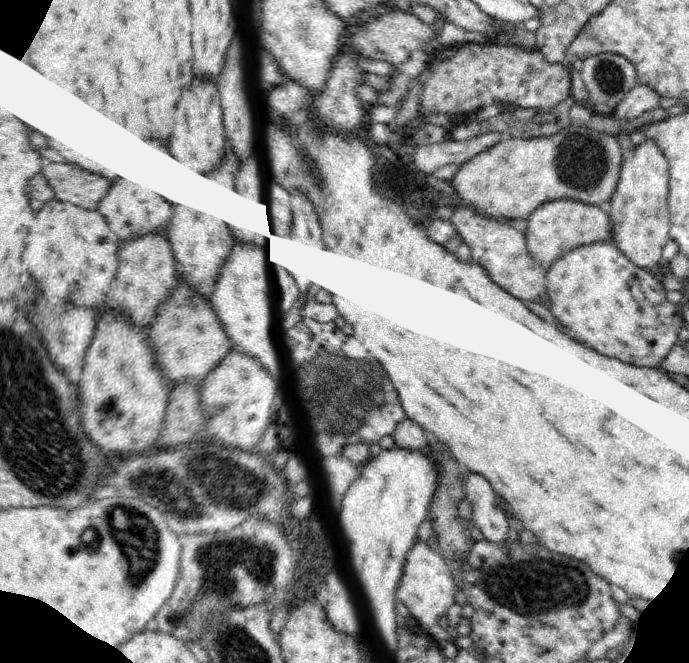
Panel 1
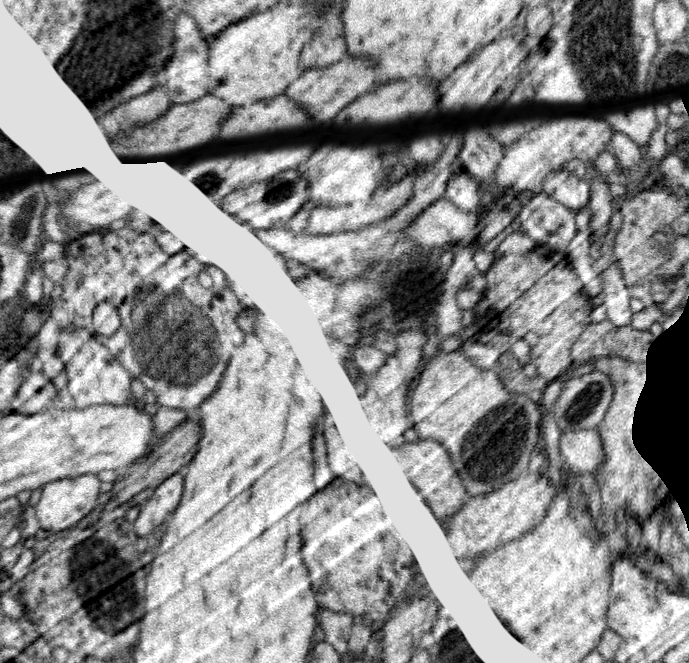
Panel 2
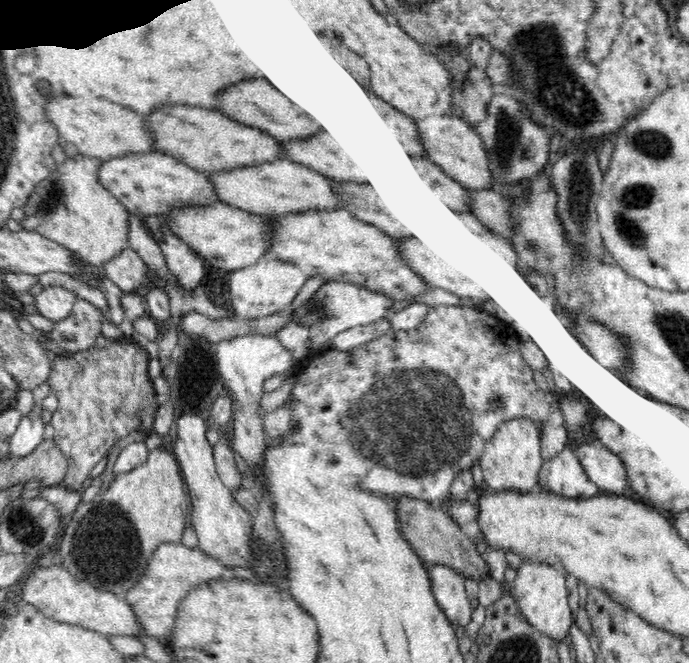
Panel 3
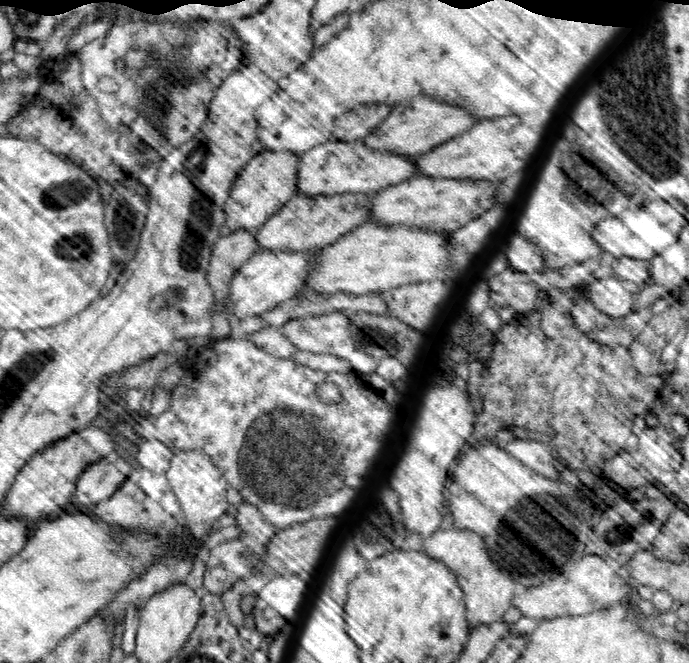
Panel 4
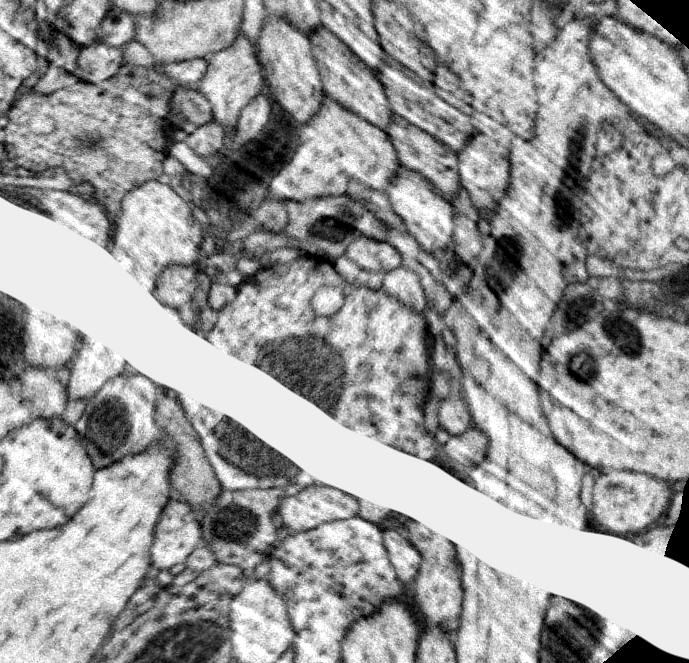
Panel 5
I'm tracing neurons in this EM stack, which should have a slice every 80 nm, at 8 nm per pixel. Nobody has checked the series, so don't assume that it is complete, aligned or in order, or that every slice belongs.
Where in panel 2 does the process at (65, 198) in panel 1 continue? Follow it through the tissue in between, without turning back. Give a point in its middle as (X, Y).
(330, 45)

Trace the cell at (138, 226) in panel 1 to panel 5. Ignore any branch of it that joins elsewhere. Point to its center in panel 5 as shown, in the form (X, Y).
(404, 46)

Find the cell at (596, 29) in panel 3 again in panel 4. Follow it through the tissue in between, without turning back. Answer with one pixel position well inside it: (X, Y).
(174, 99)

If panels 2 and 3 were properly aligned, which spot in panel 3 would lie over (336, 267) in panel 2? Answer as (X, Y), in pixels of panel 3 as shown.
(246, 368)

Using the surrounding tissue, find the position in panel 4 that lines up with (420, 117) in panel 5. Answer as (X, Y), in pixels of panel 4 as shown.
(365, 175)

